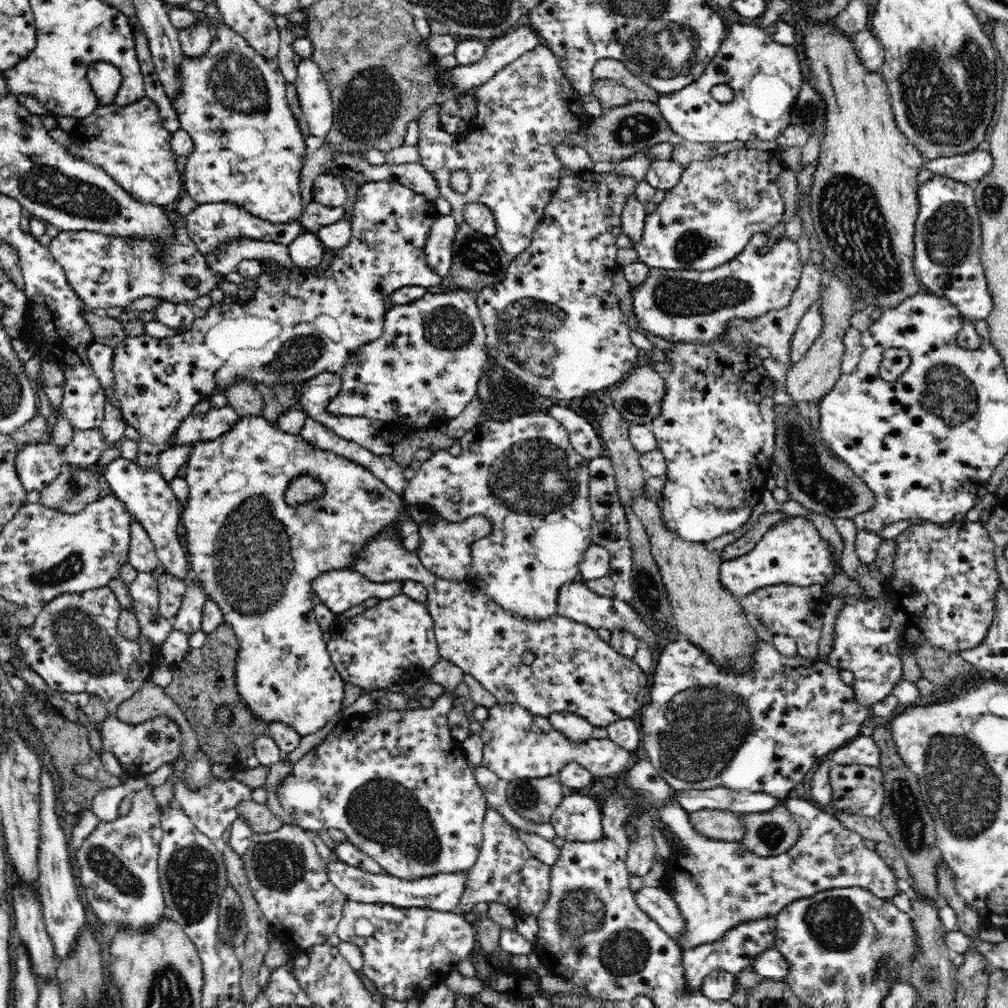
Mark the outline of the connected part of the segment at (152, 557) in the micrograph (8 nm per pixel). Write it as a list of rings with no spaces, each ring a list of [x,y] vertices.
[[[135,517],[130,522],[128,560],[130,566],[133,566],[137,572],[159,572],[161,562],[156,554],[155,544],[144,527],[135,521]]]

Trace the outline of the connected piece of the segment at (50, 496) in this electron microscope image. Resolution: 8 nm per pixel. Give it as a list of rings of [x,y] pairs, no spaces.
[[[67,468],[40,491],[39,504],[66,514],[77,513],[100,500],[100,482],[89,468]]]

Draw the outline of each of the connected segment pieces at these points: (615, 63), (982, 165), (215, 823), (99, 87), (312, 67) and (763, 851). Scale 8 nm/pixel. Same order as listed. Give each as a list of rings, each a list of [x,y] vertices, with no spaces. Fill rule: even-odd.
[[[603,58],[597,60],[592,70],[593,82],[602,79],[612,79],[622,83],[635,91],[641,91],[645,95],[645,100],[656,102],[658,94],[648,85],[644,84],[639,76],[632,74],[622,62],[613,58]]]
[[[976,149],[963,155],[926,159],[924,168],[933,175],[942,175],[958,182],[975,185],[992,170],[993,158],[989,151]]]
[[[184,774],[173,787],[174,798],[180,802],[182,809],[191,818],[192,823],[196,825],[196,830],[203,832],[218,844],[220,844],[220,838],[224,834],[224,830],[238,818],[236,806],[244,800],[250,800],[252,791],[254,790],[248,788],[244,783],[234,781],[232,778],[224,781],[214,777],[207,788],[192,791],[186,785]]]
[[[102,61],[92,63],[87,68],[87,77],[92,90],[99,99],[99,104],[112,104],[113,97],[116,96],[116,90],[121,85],[121,74],[118,68],[112,63]]]
[[[309,58],[299,62],[297,75],[297,96],[310,134],[331,137],[333,104],[325,76],[320,67]]]
[[[784,804],[768,812],[744,812],[740,820],[745,833],[741,845],[757,856],[779,856],[793,848],[801,836],[798,821]]]

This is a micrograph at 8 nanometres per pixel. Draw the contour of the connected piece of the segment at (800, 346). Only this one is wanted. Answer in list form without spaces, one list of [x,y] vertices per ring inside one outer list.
[[[819,300],[814,302],[812,308],[804,312],[804,316],[799,320],[797,329],[793,334],[790,349],[790,363],[797,364],[804,358],[806,351],[819,338],[820,331],[823,330],[823,315],[820,309],[814,309],[819,304]]]

